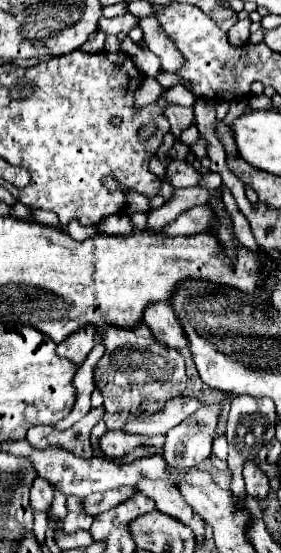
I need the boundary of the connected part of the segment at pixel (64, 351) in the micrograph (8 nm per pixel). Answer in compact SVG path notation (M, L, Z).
M88 324L84 328L80 328L78 332L74 332L72 336L68 336L68 340L60 342L56 352L64 358L68 358L74 364L82 364L88 356L88 352L94 348L94 336L96 336L96 326Z

